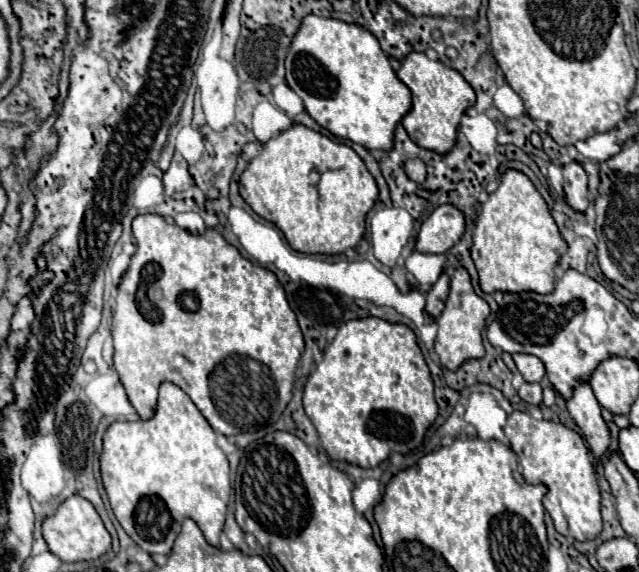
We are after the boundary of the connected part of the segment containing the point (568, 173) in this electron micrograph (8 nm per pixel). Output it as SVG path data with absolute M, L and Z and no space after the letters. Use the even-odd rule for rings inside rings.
M578 161L564 165L564 193L566 201L572 209L584 213L590 199L588 199L588 173L582 169Z

